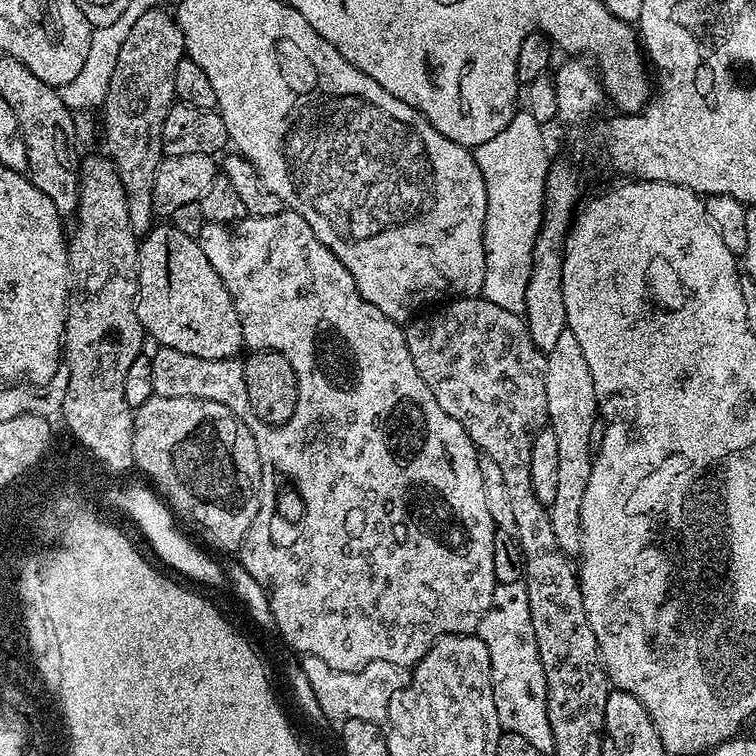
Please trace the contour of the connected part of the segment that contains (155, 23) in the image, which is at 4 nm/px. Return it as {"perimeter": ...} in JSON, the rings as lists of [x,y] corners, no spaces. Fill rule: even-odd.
{"perimeter":[[[163,7],[146,10],[146,14],[131,27],[119,51],[102,107],[102,136],[108,139],[106,152],[126,190],[130,226],[138,238],[147,236],[154,227],[152,191],[154,174],[162,159],[162,122],[176,100],[174,70],[186,56],[184,35],[176,25],[176,17],[171,11],[164,11]]]}

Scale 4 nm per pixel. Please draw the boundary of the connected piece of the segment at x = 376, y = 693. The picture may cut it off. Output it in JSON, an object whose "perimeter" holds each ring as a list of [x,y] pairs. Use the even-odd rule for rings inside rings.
{"perimeter":[[[319,660],[305,661],[311,689],[316,689],[317,696],[331,716],[353,716],[362,722],[374,722],[383,725],[388,718],[390,698],[398,694],[408,682],[409,669],[394,662],[370,662],[365,668],[353,672],[351,676],[336,675],[329,671]]]}

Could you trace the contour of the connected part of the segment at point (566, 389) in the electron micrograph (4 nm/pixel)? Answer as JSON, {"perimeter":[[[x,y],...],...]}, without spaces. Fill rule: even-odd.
{"perimeter":[[[564,331],[558,337],[558,343],[554,350],[546,353],[546,406],[548,407],[548,424],[554,430],[554,439],[558,441],[558,487],[554,502],[550,506],[550,522],[554,526],[554,538],[558,538],[558,546],[563,552],[569,554],[579,553],[582,542],[582,526],[580,515],[582,514],[582,498],[586,495],[586,485],[590,482],[590,470],[592,469],[592,457],[594,455],[594,436],[592,431],[598,421],[598,409],[596,407],[596,391],[594,390],[594,378],[590,374],[590,366],[586,366],[586,358],[582,358],[582,345],[574,334]]]}

